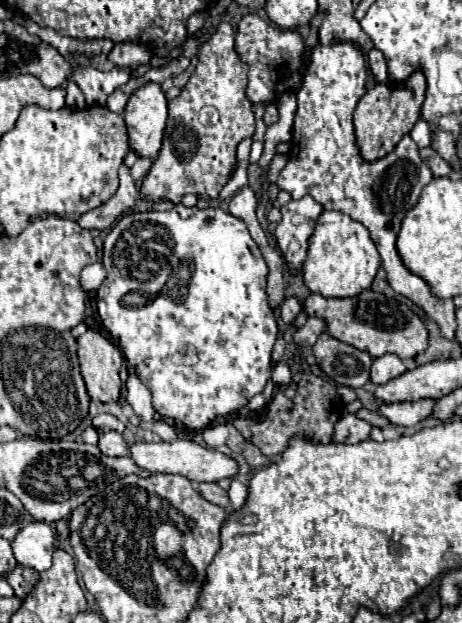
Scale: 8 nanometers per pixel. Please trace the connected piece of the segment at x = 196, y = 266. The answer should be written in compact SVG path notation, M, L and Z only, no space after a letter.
M172 208L168 212L154 212L154 210L128 212L116 222L116 226L104 238L102 264L108 272L108 276L106 276L104 284L98 288L96 308L102 318L102 324L106 326L106 330L114 338L114 342L122 348L126 362L136 368L140 380L152 392L154 410L166 418L182 422L190 430L202 430L212 424L216 416L230 416L234 412L240 412L252 396L256 396L256 394L260 394L260 390L264 390L264 384L270 378L270 354L272 354L272 346L278 338L278 326L276 326L276 318L268 304L268 294L266 294L268 266L266 266L256 242L252 240L244 220L224 212L222 208L206 208L206 210L194 208L194 216L190 216L190 218L182 218L178 214L178 210L188 210L188 208Z

